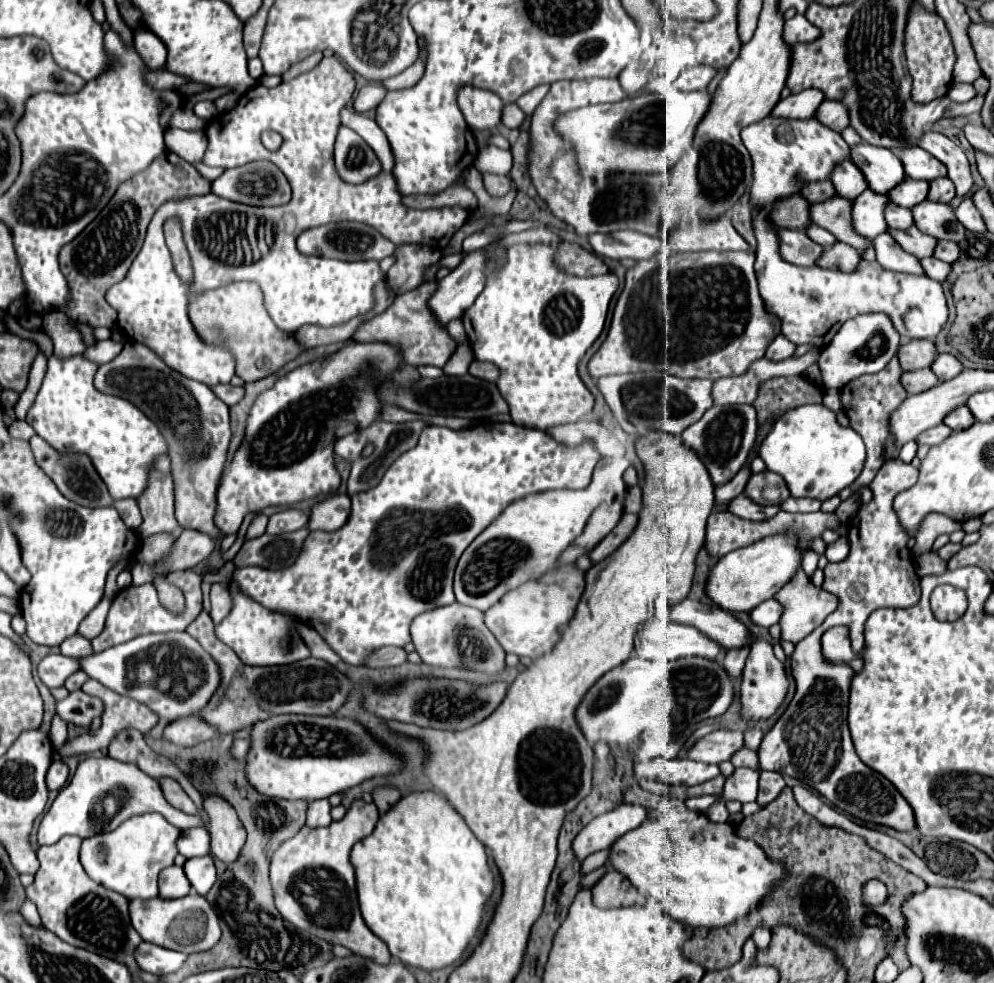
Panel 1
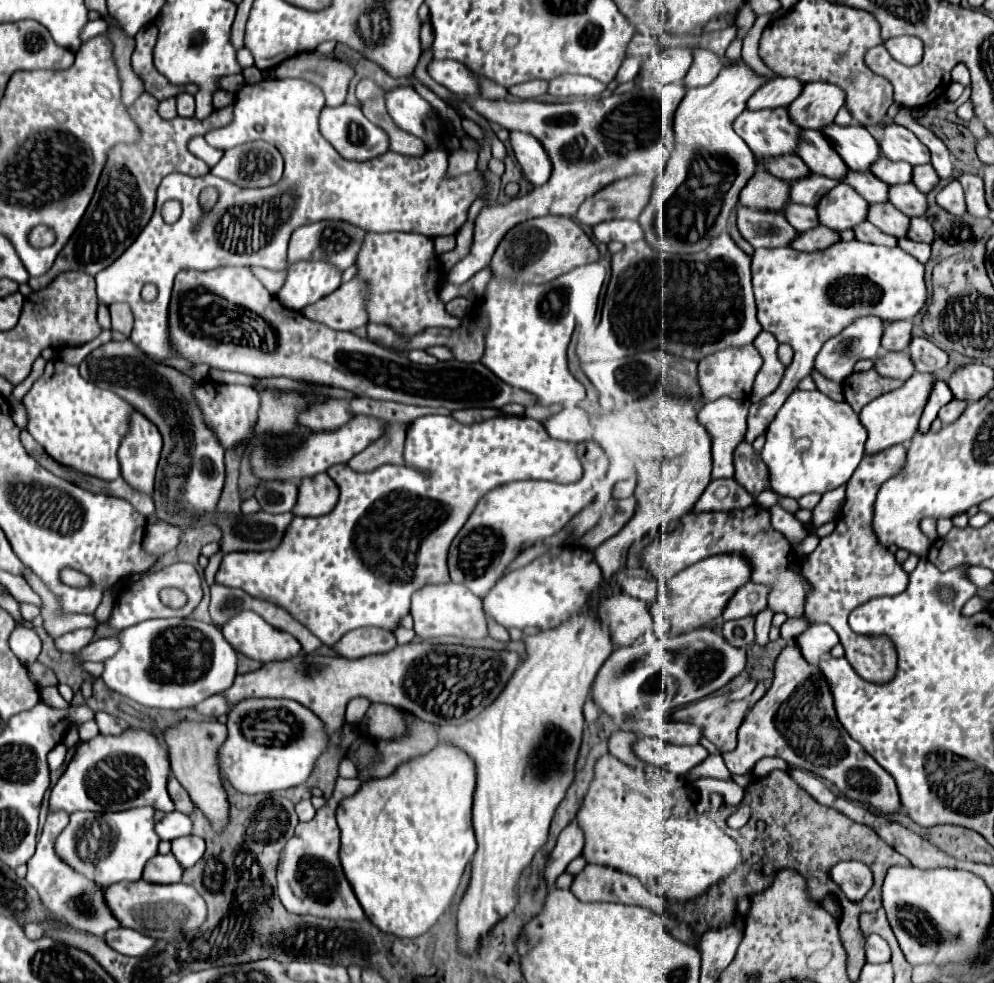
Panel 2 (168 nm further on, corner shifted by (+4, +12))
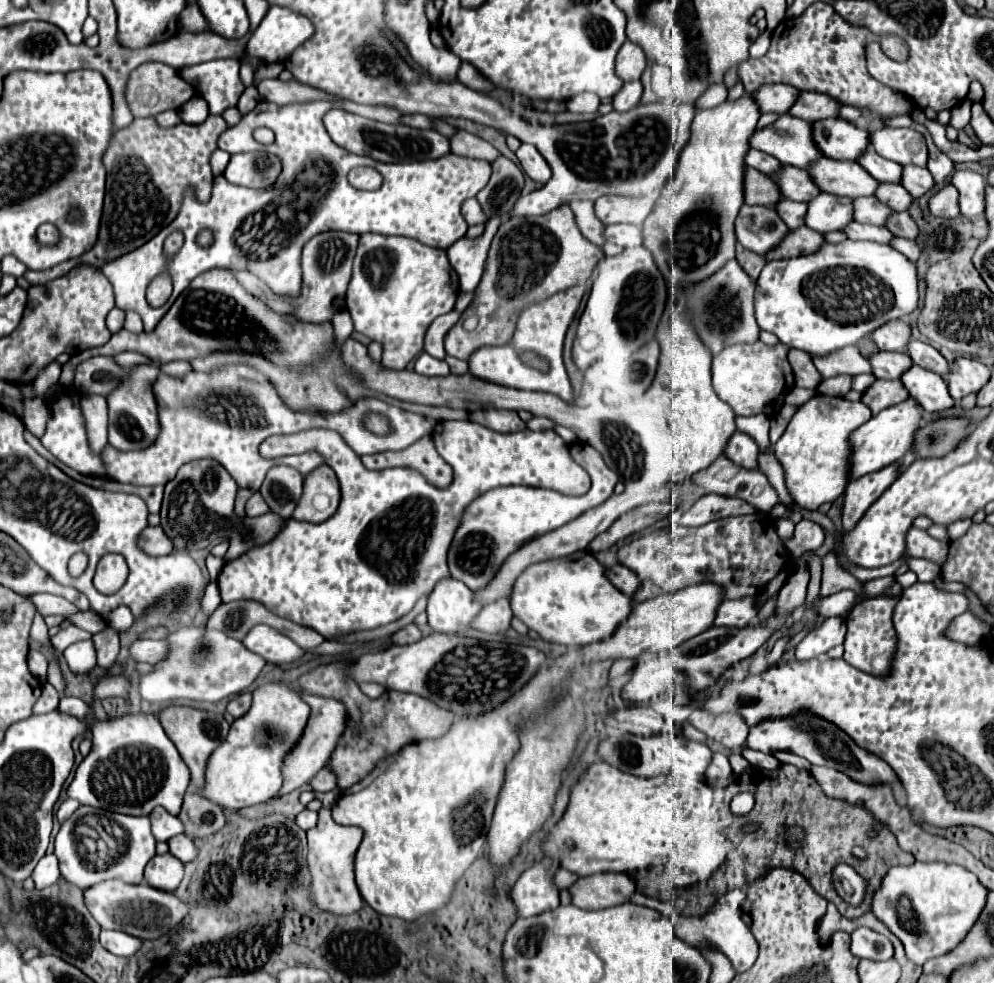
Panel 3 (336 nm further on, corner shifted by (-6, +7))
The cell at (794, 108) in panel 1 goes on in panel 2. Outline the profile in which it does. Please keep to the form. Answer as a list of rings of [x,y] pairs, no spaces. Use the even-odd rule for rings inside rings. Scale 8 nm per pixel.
[[[792,77],[768,79],[756,93],[748,99],[748,109],[772,109],[772,107],[788,107],[800,95],[800,81]]]

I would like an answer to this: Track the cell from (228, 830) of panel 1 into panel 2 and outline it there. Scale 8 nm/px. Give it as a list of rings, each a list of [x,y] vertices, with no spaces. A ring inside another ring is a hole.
[[[180,721],[164,731],[164,743],[170,753],[170,765],[174,777],[188,791],[190,799],[212,821],[214,829],[222,829],[228,823],[228,803],[218,771],[218,747],[226,739],[226,725],[218,721]]]

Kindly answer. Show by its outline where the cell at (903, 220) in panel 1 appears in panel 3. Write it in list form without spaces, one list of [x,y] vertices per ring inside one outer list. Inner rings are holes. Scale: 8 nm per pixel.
[[[822,158],[814,162],[808,172],[822,192],[836,196],[874,196],[874,190],[880,186],[878,180],[872,178],[858,162]]]

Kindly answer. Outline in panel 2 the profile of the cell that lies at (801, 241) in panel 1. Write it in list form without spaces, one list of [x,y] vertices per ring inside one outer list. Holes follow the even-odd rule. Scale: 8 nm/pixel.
[[[740,205],[738,231],[754,247],[788,247],[798,235],[780,211],[758,211]]]

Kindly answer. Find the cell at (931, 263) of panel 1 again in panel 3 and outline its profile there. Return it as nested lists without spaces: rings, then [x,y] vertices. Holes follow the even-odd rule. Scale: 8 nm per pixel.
[[[896,238],[896,240],[892,240],[892,246],[894,246],[898,252],[902,252],[908,260],[912,260],[912,262],[916,262],[916,260],[920,258],[920,248],[918,248],[918,244],[916,244],[914,240]]]

